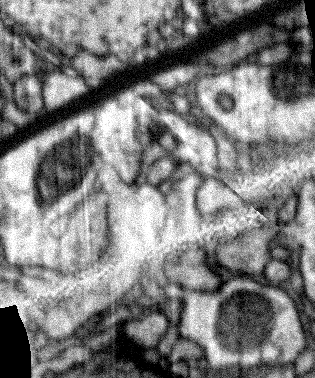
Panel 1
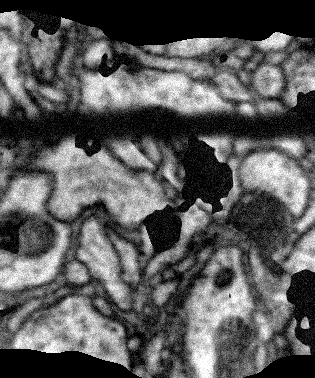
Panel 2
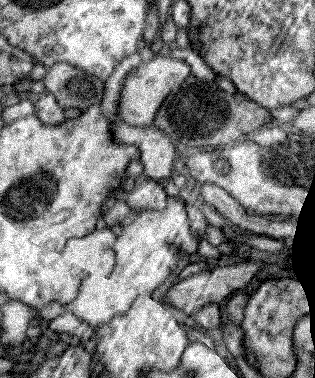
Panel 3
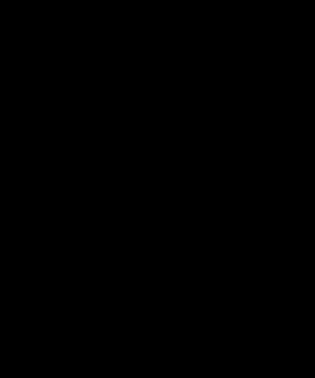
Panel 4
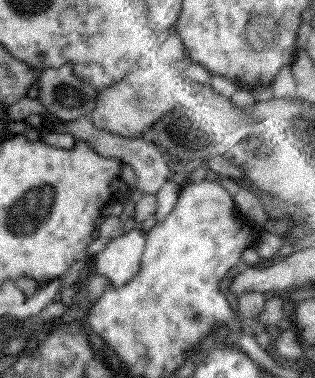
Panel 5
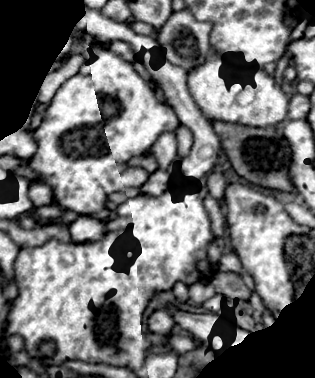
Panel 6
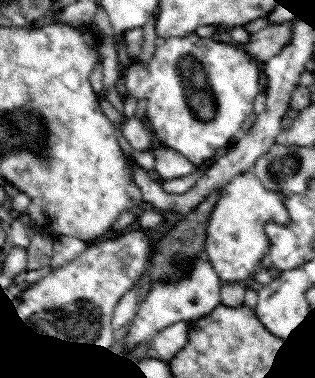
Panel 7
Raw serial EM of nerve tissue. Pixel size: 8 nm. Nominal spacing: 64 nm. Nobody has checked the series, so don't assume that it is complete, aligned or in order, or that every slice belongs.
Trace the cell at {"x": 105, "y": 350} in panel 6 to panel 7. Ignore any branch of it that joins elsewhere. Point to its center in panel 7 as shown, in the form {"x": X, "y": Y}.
{"x": 37, "y": 125}

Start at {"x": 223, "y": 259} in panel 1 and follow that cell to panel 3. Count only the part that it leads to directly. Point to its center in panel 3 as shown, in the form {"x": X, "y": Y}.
{"x": 214, "y": 285}

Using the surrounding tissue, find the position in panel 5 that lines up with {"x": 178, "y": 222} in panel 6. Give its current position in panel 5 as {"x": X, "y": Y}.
{"x": 207, "y": 213}

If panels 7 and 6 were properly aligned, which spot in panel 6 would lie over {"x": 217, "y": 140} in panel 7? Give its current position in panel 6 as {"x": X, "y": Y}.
{"x": 145, "y": 97}

